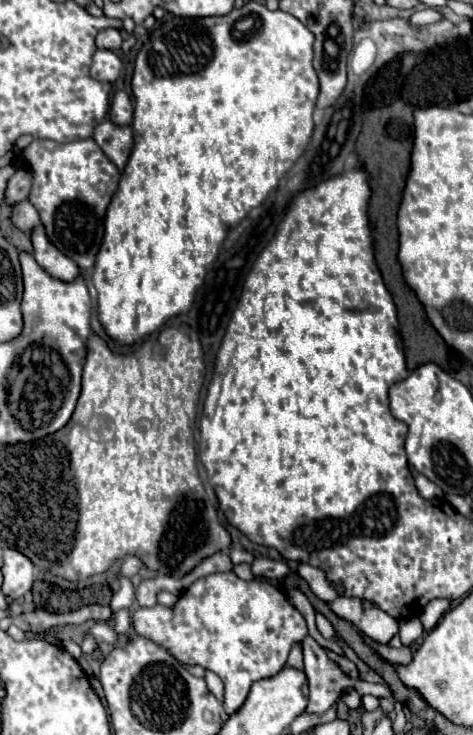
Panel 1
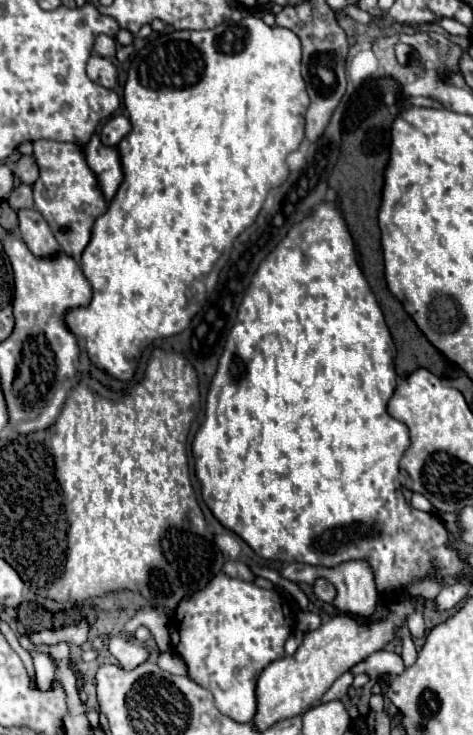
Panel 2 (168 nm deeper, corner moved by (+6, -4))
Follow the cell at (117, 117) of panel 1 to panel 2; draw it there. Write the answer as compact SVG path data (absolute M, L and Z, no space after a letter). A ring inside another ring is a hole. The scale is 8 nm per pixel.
M113 116L107 120L107 124L101 128L101 142L105 146L117 146L127 134L131 132L131 124L125 116Z

